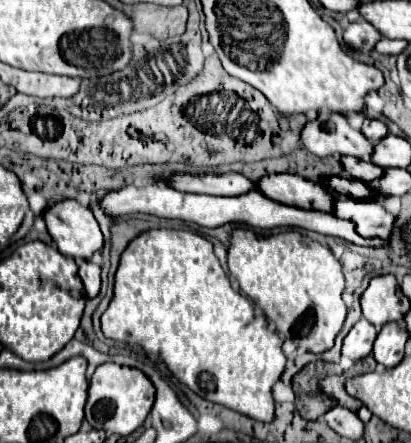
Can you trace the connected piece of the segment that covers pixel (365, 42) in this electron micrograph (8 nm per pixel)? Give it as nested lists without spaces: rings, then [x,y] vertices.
[[[359,18],[357,22],[349,24],[349,28],[343,32],[343,40],[347,46],[359,50],[359,52],[369,52],[375,48],[375,44],[379,42],[381,34],[363,18]]]

